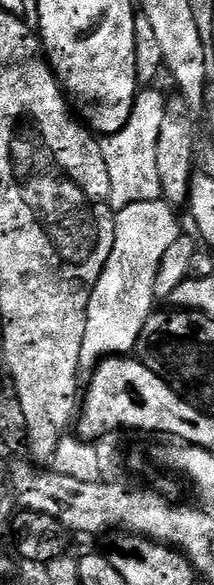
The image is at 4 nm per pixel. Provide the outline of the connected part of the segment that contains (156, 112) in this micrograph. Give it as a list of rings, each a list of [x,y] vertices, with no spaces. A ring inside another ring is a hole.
[[[144,90],[136,97],[130,122],[103,141],[106,170],[110,174],[110,200],[113,209],[119,210],[134,203],[161,199],[158,182],[158,162],[154,162],[154,150],[158,142],[158,129],[162,127],[165,93]]]

